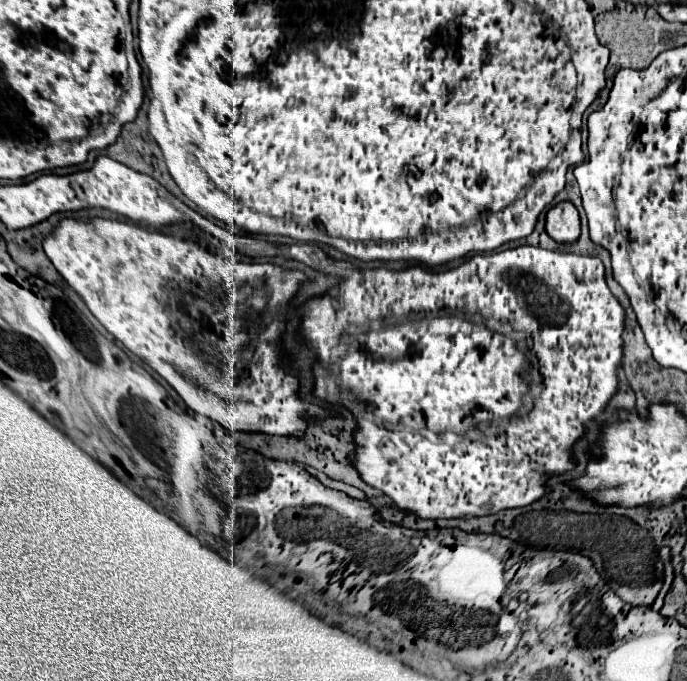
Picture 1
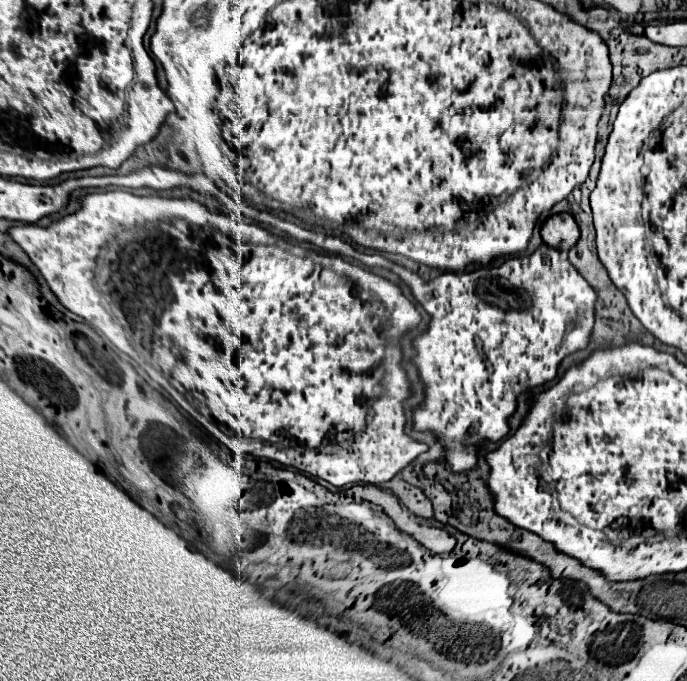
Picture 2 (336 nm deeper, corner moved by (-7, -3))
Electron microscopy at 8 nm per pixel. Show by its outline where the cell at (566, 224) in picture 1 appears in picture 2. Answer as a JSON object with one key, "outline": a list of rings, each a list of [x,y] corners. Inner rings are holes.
{"outline":[[[562,212],[562,214],[550,216],[544,222],[540,236],[548,246],[568,252],[576,244],[576,240],[580,238],[580,230],[576,228],[576,222],[572,220],[572,216],[568,212]]]}

